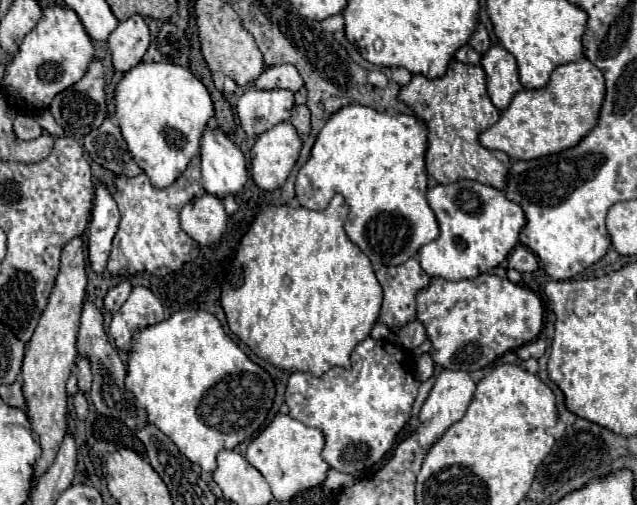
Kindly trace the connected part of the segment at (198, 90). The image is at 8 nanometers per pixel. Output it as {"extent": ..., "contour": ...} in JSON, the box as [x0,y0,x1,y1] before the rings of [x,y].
{"extent":[115,61,215,187],"contour":[[[141,61],[137,67],[127,71],[117,85],[115,91],[115,103],[117,103],[117,119],[121,133],[127,141],[127,147],[137,161],[137,165],[149,175],[151,183],[155,187],[169,187],[175,183],[175,179],[187,169],[189,161],[199,153],[201,149],[201,135],[209,123],[209,119],[215,117],[213,101],[209,97],[207,87],[187,69],[175,63],[147,63]]]}

